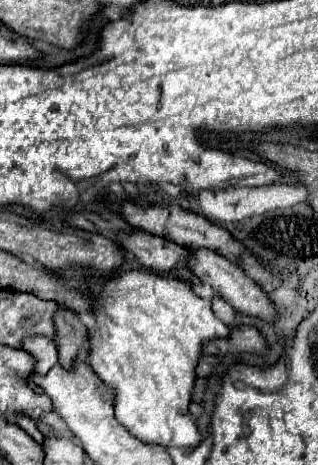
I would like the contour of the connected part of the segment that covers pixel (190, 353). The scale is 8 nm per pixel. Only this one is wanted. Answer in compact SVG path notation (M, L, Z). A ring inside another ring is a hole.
M127 270L127 272L121 272L119 276L115 278L109 278L109 280L103 280L101 282L101 290L99 292L93 292L89 288L83 290L85 294L91 294L93 298L93 304L91 304L91 312L95 316L95 328L89 330L89 348L87 348L87 356L89 356L89 364L91 368L101 376L101 380L105 384L109 384L111 388L115 388L115 418L133 434L137 436L139 440L143 442L149 442L149 444L165 444L165 446L179 446L179 448L193 448L201 442L201 436L199 436L199 430L197 430L197 424L189 418L189 402L191 402L191 390L193 390L193 382L195 382L195 366L199 362L199 356L201 356L201 342L203 340L209 340L209 338L227 338L229 336L229 328L213 314L211 310L211 300L205 300L205 298L199 298L191 284L181 280L181 278L175 278L175 276L161 276L161 274L153 274L149 270Z

